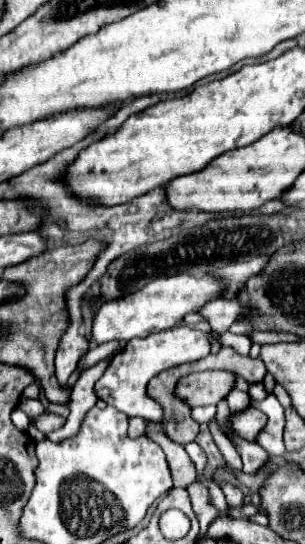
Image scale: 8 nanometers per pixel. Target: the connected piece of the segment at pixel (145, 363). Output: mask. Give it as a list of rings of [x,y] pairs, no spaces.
[[[180,325],[168,331],[160,331],[156,335],[148,335],[144,339],[132,339],[126,343],[126,347],[116,353],[114,363],[106,369],[106,373],[96,383],[96,395],[106,401],[108,405],[116,407],[118,411],[126,413],[128,417],[144,417],[152,419],[156,413],[160,413],[160,405],[152,401],[146,393],[146,383],[158,375],[164,369],[170,369],[180,363],[192,363],[210,353],[210,339],[204,331],[198,331],[188,325]]]

